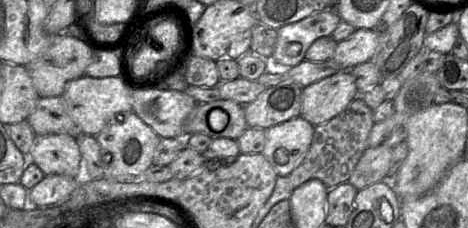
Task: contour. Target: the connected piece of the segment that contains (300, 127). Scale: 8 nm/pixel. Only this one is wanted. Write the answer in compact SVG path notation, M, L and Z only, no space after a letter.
M302 116L265 131L262 151L277 176L288 176L305 158L313 139L314 126Z

